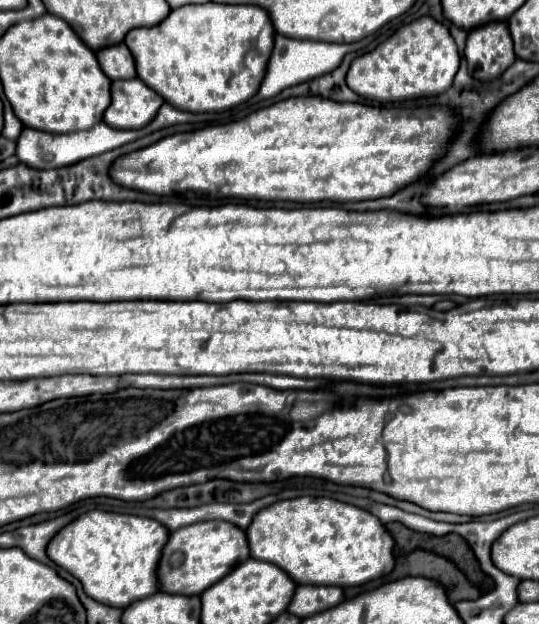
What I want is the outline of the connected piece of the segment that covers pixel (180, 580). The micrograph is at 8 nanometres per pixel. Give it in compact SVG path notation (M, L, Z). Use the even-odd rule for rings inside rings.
M202 521L170 533L158 563L158 587L166 593L200 595L204 589L220 581L234 565L246 561L248 541L246 533L228 521Z

